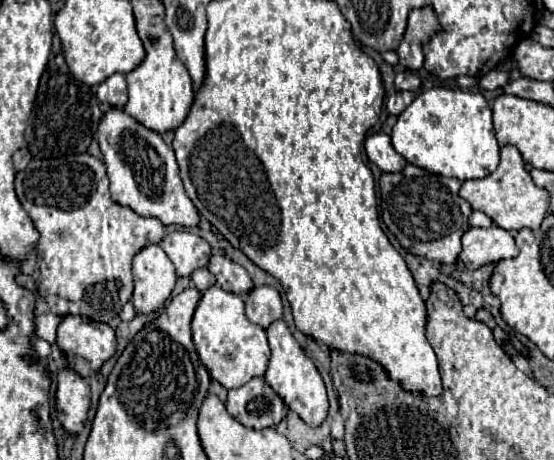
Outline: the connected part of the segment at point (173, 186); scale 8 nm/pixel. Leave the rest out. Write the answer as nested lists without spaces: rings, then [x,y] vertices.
[[[113,106],[99,120],[97,140],[111,180],[113,202],[129,206],[143,218],[159,218],[165,226],[175,224],[191,228],[199,224],[199,212],[183,190],[175,154],[157,132],[145,128],[123,108]]]

